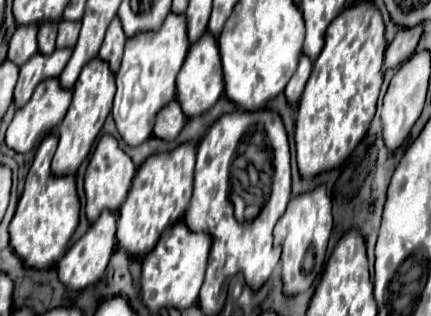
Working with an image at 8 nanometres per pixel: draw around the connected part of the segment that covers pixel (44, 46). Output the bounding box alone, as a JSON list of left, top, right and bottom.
[38,22,56,54]

